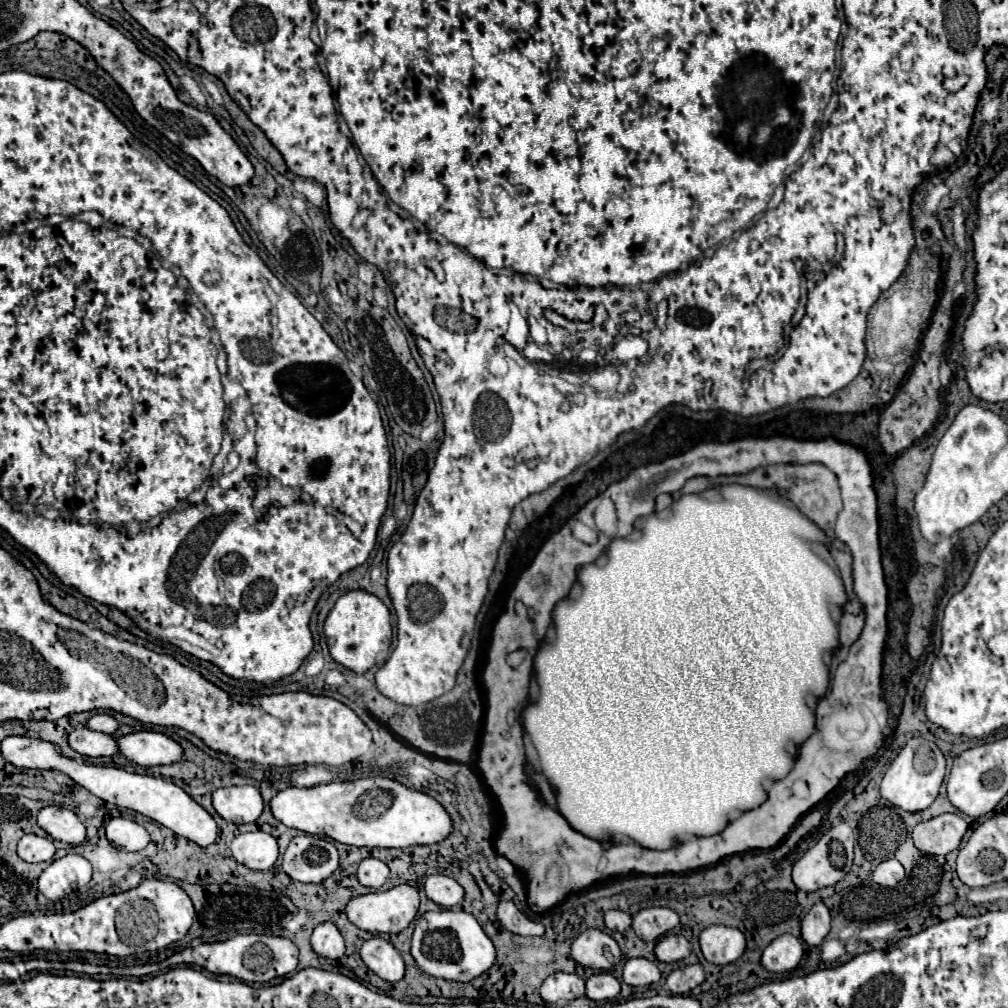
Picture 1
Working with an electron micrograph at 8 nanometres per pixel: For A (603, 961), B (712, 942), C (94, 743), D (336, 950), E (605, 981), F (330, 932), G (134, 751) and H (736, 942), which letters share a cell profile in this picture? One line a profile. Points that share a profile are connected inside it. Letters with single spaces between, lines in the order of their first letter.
A
B H
C
D F
E
G

